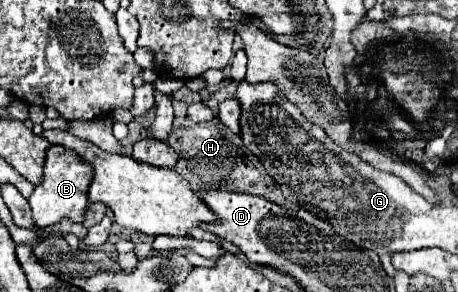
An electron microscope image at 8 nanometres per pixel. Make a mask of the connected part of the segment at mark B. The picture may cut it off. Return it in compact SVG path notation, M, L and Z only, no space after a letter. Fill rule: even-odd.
M50 146L46 162L44 162L44 184L34 188L34 194L28 198L32 208L34 224L40 228L58 224L62 218L72 218L74 222L82 222L84 210L88 208L88 186L92 182L94 170L80 156L64 146Z

